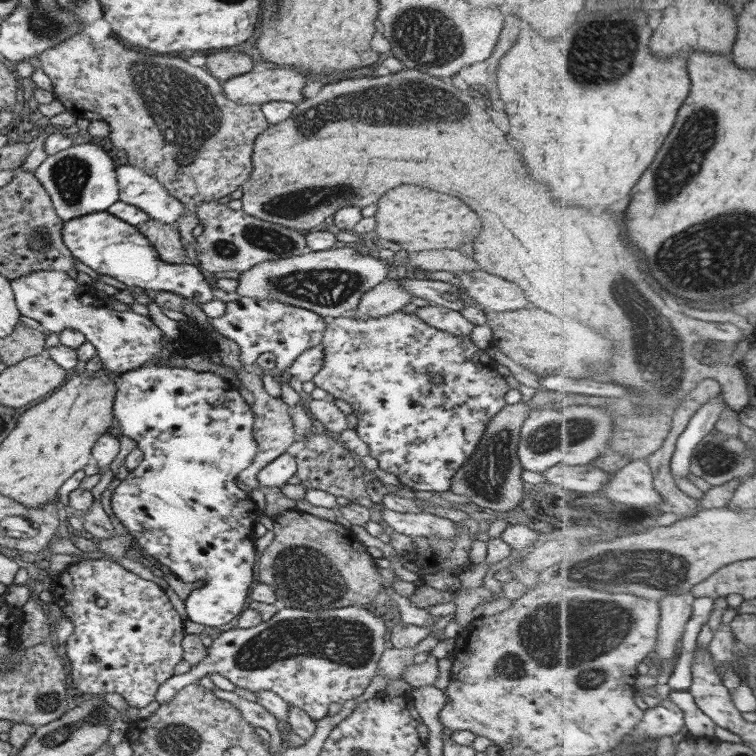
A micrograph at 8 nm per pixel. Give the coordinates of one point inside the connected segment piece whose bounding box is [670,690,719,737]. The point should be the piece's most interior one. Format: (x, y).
(701, 724)

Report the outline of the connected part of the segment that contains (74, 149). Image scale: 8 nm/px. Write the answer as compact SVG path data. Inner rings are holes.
M98 141L74 144L47 156L46 160L38 166L34 176L48 191L57 215L63 222L85 214L106 211L108 207L119 201L114 160L102 149Z

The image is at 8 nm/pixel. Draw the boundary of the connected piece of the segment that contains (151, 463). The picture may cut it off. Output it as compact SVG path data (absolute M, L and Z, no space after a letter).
M147 364L120 374L113 414L121 433L135 440L143 452L142 462L111 495L112 512L132 538L125 557L130 560L154 558L183 582L198 584L184 601L189 620L206 627L232 622L244 610L255 579L254 529L259 522L259 511L256 503L234 483L258 452L251 406L233 383L218 374Z

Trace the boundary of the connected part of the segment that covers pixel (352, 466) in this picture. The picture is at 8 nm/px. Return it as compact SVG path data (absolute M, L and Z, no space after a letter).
M311 433L304 440L304 448L295 456L297 471L295 481L306 488L315 488L329 492L335 497L344 496L350 503L357 502L358 496L365 496L366 483L363 478L362 463L356 459L356 453L350 451L344 444L328 437L327 433Z

